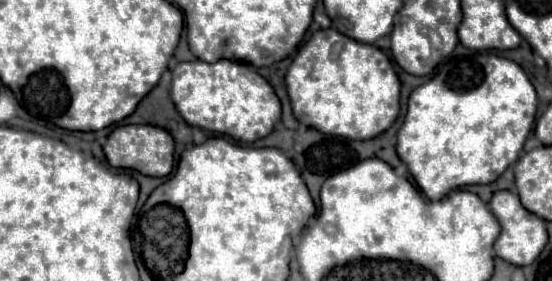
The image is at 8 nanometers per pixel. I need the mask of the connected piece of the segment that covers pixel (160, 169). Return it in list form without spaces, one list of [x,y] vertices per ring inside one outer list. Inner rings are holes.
[[[123,125],[117,127],[103,147],[107,161],[111,167],[123,167],[123,169],[135,169],[149,177],[165,177],[173,171],[173,137],[155,125]]]

